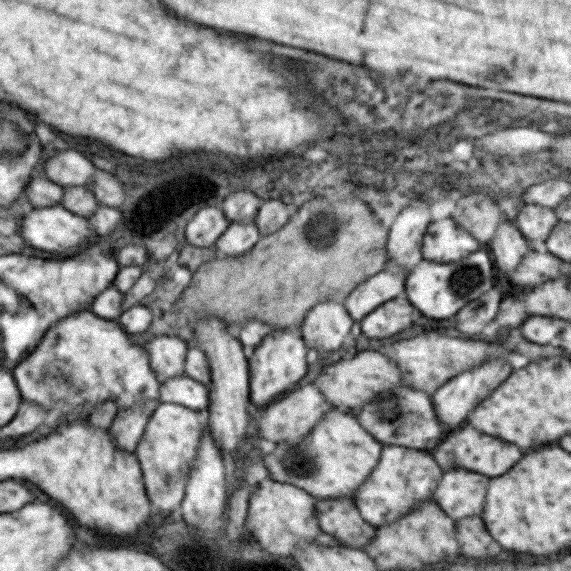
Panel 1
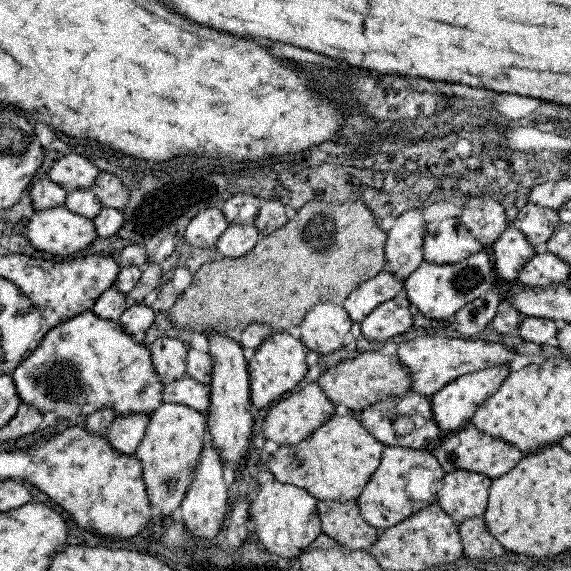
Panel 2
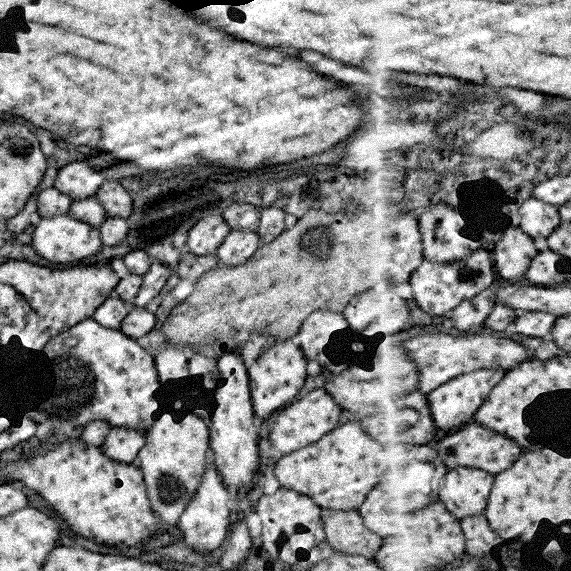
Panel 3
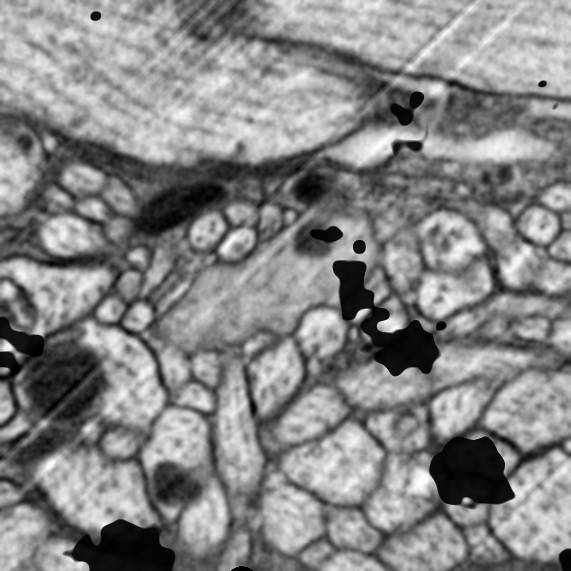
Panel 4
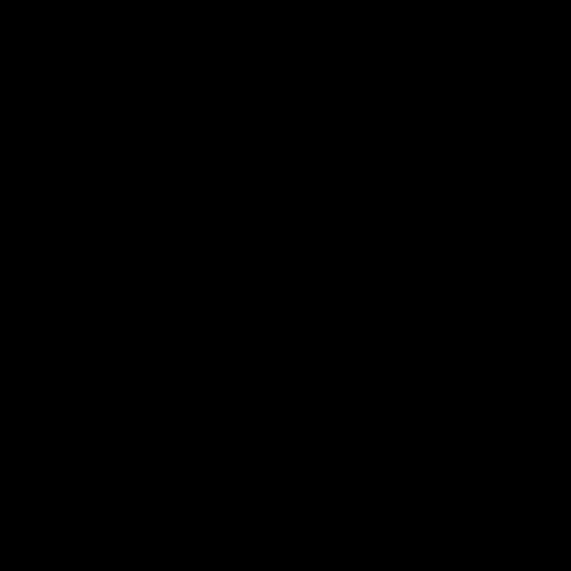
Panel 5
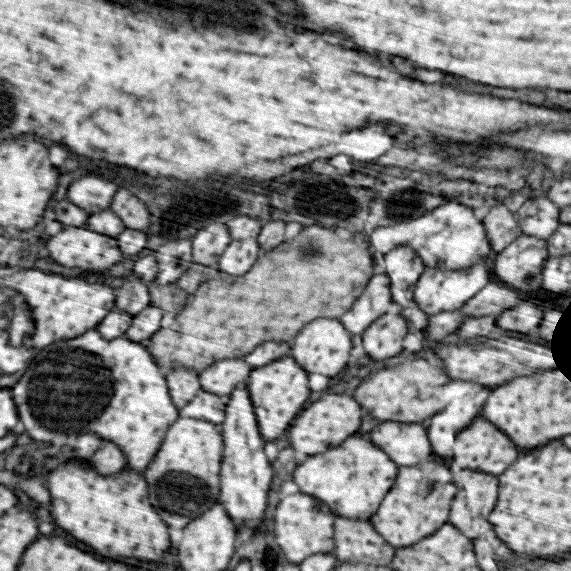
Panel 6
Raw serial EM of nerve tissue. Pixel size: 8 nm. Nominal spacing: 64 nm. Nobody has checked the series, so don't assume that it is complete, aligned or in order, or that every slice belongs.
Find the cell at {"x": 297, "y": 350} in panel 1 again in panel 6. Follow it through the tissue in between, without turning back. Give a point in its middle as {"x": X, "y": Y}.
{"x": 277, "y": 392}

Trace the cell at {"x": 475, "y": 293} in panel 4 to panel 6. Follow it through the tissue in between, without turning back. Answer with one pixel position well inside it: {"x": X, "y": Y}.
{"x": 437, "y": 291}

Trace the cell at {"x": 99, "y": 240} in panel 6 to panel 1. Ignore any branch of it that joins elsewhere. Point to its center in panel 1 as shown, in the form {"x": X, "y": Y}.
{"x": 51, "y": 228}

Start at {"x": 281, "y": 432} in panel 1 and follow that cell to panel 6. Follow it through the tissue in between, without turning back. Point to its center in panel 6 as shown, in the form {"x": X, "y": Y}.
{"x": 331, "y": 419}

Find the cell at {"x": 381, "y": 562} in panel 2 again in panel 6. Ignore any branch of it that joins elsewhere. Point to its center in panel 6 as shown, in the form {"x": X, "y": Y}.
{"x": 445, "y": 560}

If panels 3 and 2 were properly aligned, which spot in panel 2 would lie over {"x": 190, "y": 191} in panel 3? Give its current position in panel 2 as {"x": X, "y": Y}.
{"x": 190, "y": 185}

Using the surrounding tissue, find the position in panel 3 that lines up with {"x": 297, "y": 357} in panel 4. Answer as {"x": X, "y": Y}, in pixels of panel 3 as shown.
{"x": 297, "y": 363}

